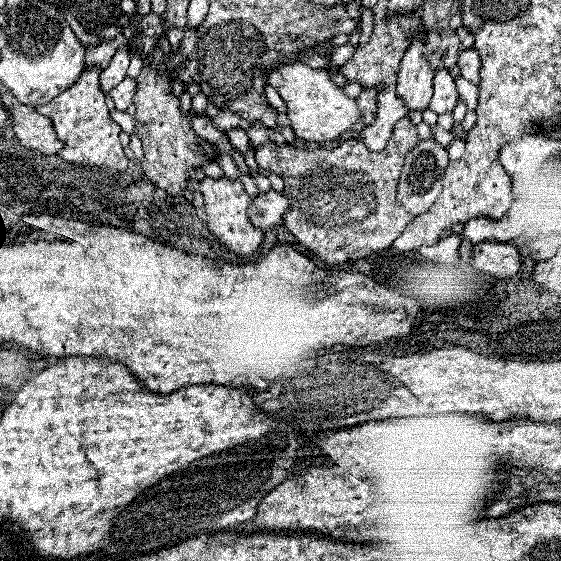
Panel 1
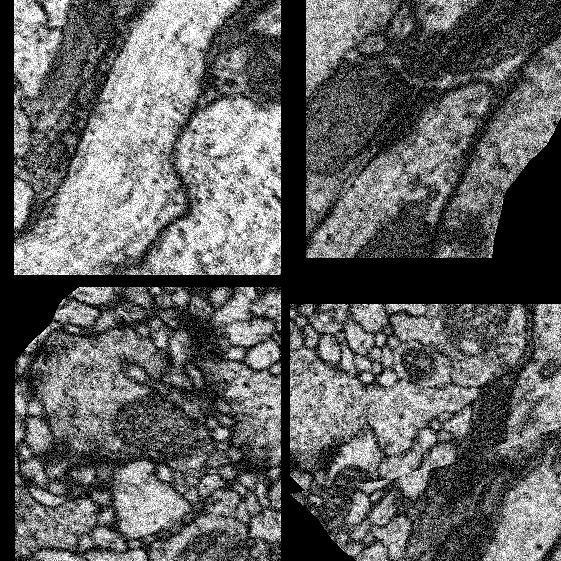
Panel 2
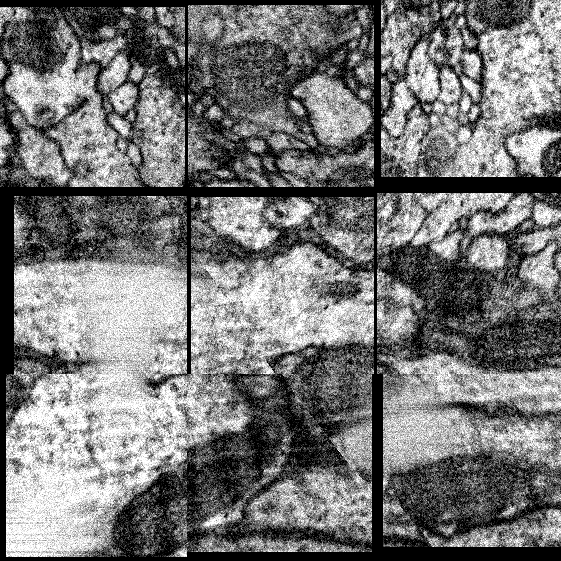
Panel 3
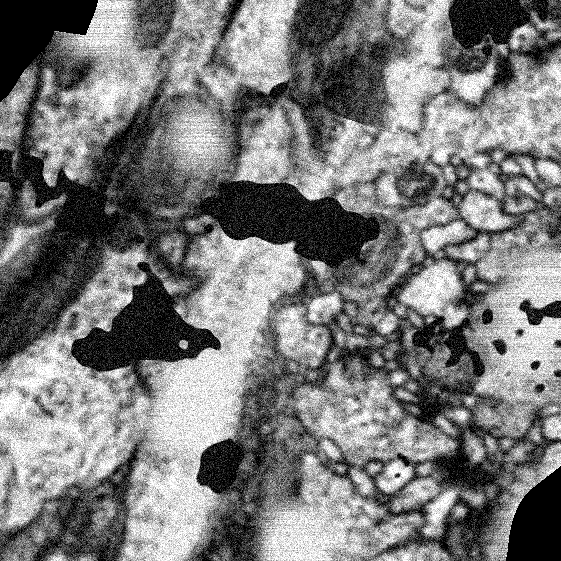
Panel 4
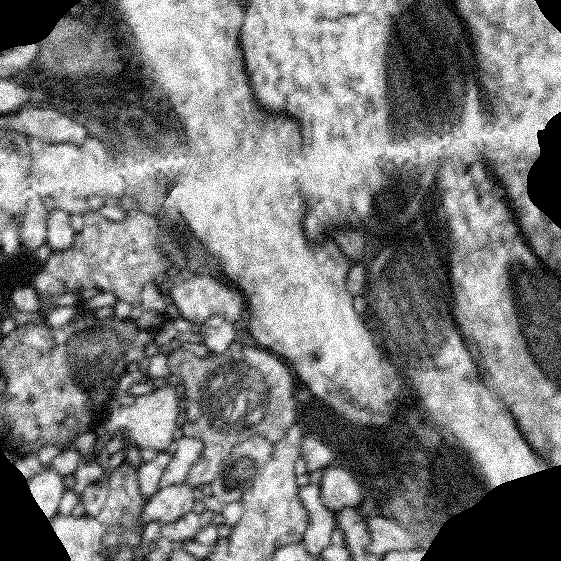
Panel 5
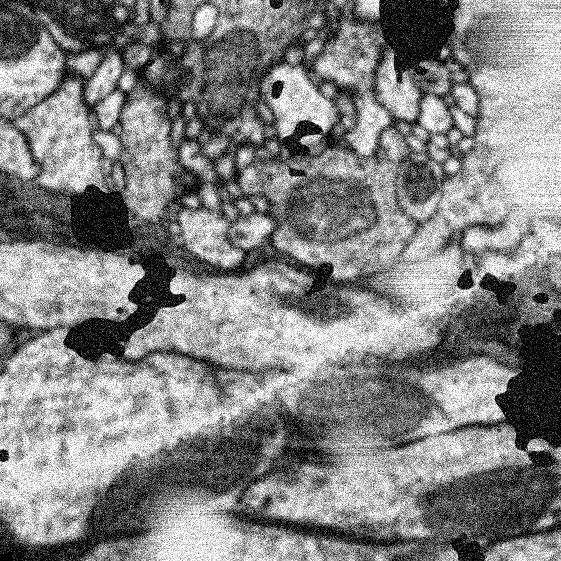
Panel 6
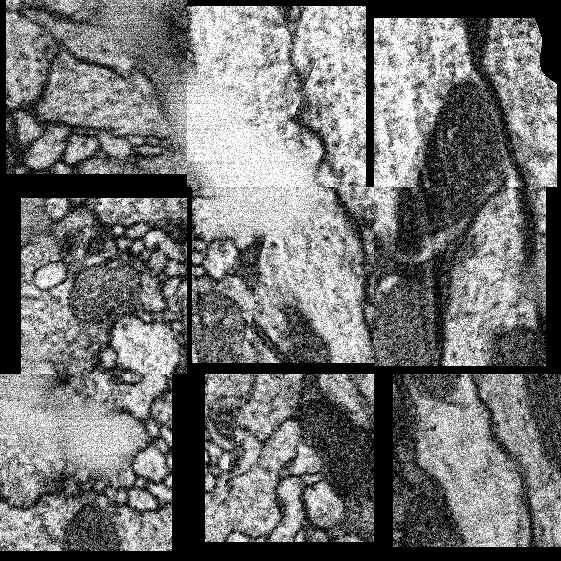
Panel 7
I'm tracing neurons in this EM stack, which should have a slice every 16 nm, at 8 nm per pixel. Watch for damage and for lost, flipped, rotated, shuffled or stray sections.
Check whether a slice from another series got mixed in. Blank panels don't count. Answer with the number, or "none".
none

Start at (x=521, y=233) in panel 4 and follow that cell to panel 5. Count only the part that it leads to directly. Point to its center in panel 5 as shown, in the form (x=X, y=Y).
(x=116, y=530)

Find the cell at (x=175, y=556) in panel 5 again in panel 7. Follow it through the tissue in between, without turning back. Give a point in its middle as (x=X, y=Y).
(x=139, y=500)

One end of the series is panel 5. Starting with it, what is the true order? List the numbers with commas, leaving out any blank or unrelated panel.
5, 4, 2, 3, 1, 6, 7

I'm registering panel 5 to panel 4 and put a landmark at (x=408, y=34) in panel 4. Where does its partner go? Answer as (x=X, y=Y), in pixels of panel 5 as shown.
(x=370, y=527)

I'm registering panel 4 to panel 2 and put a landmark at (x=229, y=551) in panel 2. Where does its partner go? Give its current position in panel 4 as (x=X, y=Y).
(x=355, y=272)

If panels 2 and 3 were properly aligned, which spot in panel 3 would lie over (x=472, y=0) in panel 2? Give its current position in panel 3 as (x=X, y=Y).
(x=204, y=437)

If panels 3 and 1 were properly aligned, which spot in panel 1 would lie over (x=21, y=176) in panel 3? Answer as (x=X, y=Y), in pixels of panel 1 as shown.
(x=12, y=146)

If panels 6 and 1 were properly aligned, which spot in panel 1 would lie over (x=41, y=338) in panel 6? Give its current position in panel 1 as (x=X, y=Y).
(x=52, y=367)

